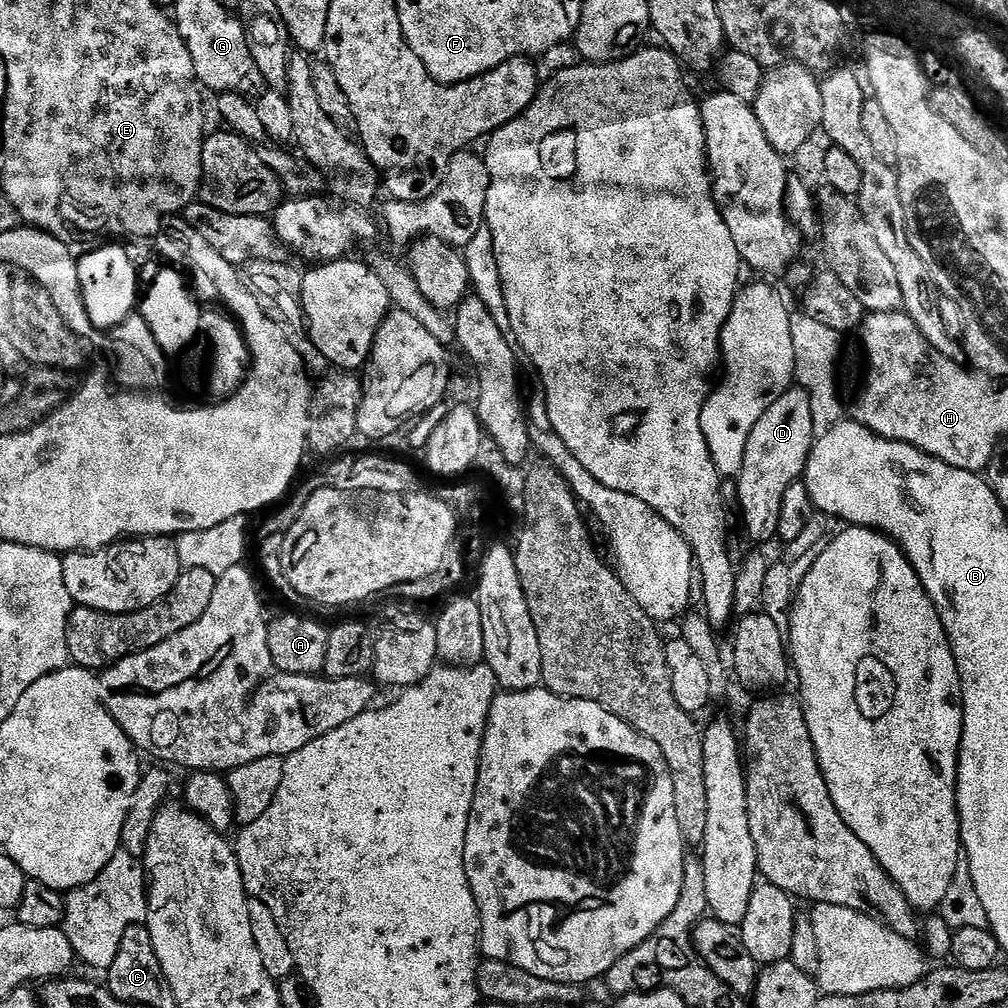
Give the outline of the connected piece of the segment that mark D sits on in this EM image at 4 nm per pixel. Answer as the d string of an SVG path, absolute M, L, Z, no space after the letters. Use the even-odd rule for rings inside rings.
M799 386L782 393L774 406L770 406L770 410L758 418L758 426L750 430L750 442L746 442L746 458L742 458L737 483L744 532L753 540L753 545L767 546L771 540L777 539L786 490L803 477L816 438L808 391Z

